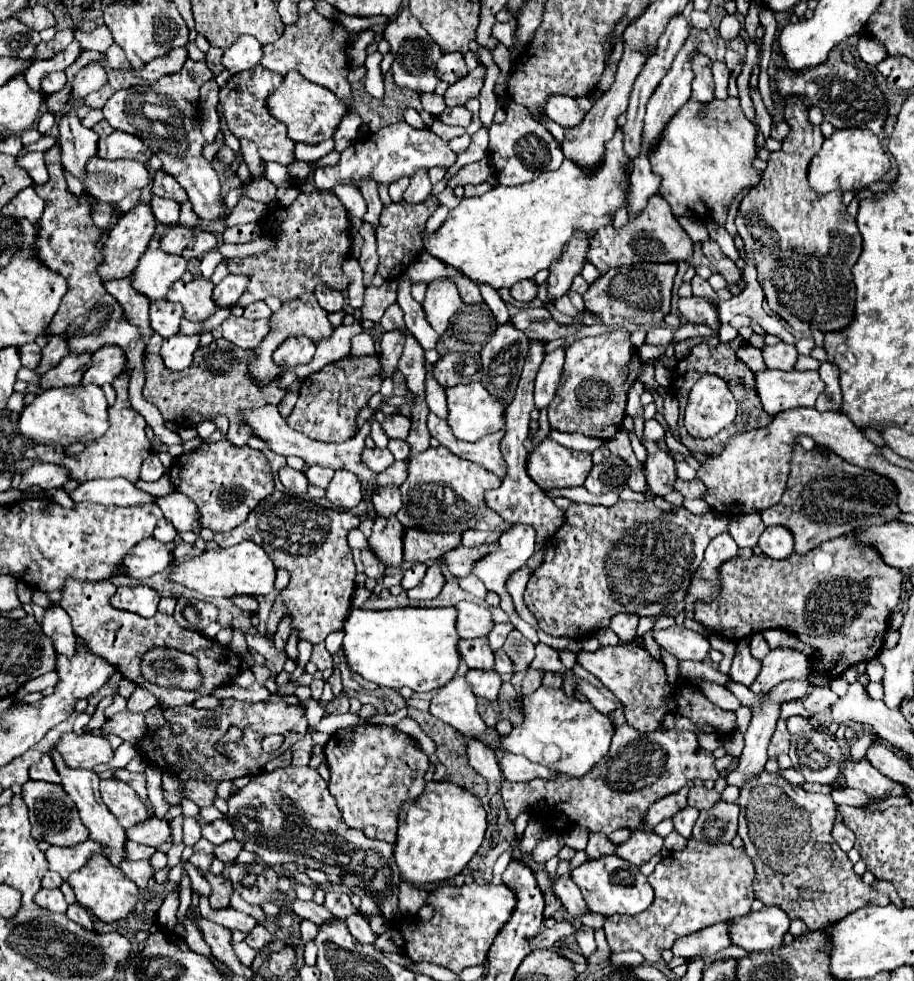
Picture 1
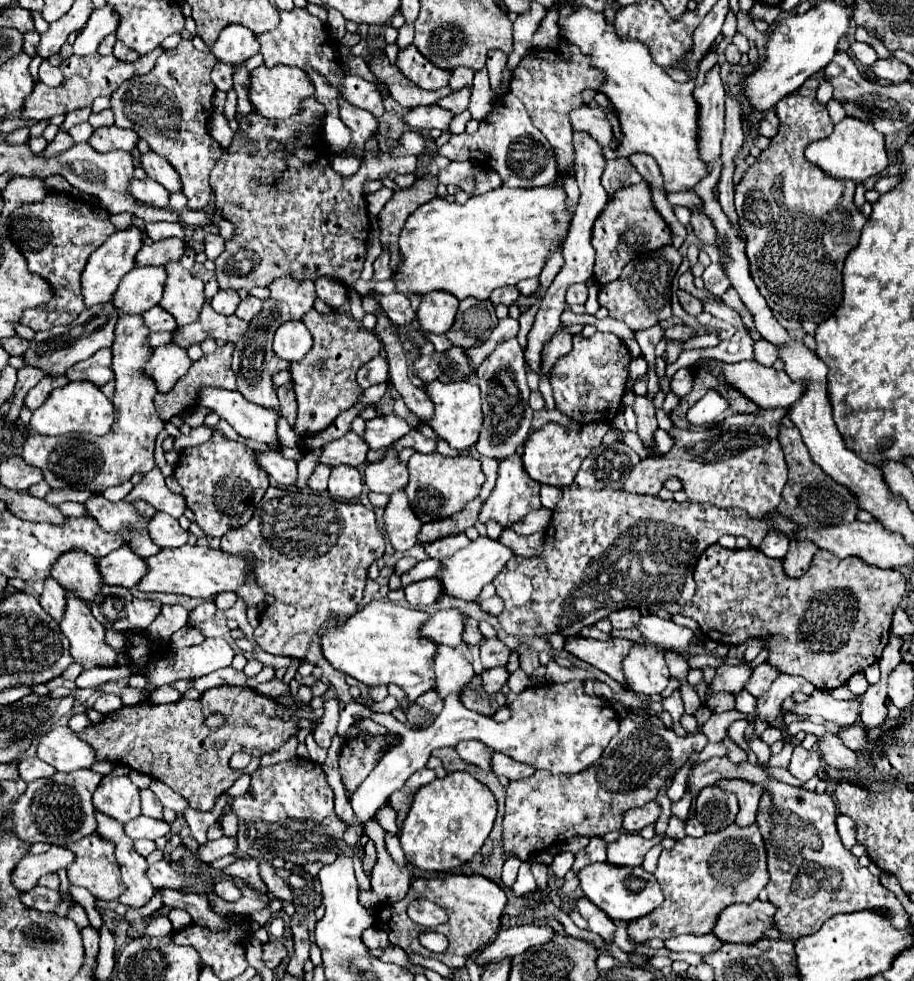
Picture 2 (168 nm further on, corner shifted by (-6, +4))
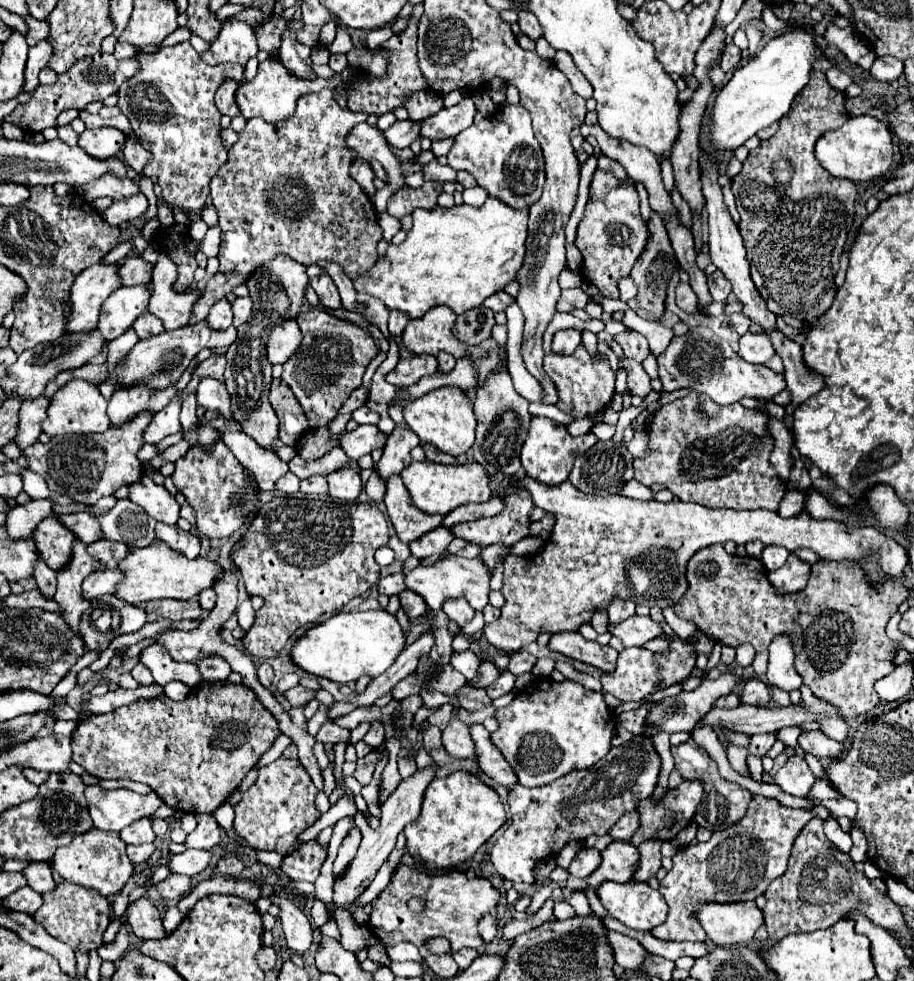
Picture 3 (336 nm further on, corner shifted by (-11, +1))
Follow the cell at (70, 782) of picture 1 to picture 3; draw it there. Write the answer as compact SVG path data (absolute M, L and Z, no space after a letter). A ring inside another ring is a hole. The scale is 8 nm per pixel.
M145 896L139 898L137 902L129 904L129 908L127 908L127 922L131 924L133 932L139 938L143 938L143 940L167 936L165 928L161 924L159 910Z

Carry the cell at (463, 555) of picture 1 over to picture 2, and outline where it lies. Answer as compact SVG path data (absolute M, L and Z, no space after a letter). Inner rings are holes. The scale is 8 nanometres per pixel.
M456 533L456 535L448 535L442 539L436 539L432 543L424 545L424 551L428 557L442 561L442 557L450 557L450 553L456 553L458 549L466 547L470 543L470 539L464 533Z

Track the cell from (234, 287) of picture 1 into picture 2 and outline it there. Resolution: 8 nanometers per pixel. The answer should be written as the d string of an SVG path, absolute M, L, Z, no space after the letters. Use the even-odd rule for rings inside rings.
M232 289L230 291L218 291L212 299L212 309L220 315L232 315L234 309L238 307L238 301L240 301L240 297L236 291L232 291Z

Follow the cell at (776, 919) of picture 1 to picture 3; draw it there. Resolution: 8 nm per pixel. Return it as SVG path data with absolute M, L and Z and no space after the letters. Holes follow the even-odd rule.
M755 902L707 904L699 908L697 918L717 946L751 944L755 930L763 926L763 910Z

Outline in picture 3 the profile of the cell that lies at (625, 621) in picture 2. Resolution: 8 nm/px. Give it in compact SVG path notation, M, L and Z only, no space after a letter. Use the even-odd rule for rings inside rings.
M613 600L607 608L607 614L609 614L611 624L619 624L619 622L635 616L635 602L631 602L631 600Z

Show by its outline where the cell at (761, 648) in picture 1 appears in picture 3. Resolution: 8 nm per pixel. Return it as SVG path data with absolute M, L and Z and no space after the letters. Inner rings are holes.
M743 644L743 646L737 648L737 658L735 658L735 660L737 660L741 666L751 666L753 658L755 658L755 650L751 648L751 644Z

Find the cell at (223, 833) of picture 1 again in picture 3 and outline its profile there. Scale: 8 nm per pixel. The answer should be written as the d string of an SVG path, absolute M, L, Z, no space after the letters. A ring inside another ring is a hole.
M197 814L197 828L185 840L187 848L207 848L211 850L221 836L221 826L213 818L213 814Z

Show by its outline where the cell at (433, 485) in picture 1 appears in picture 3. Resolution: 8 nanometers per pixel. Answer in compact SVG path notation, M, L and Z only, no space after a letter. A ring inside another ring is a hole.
M411 462L403 472L401 478L411 492L411 498L415 506L427 514L449 514L457 506L469 504L469 502L487 502L491 498L489 488L489 476L483 472L481 464L435 464L435 462Z

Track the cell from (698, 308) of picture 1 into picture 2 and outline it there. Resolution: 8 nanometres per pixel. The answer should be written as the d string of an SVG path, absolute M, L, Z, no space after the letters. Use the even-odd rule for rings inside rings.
M678 291L678 301L680 301L682 309L684 309L688 315L698 315L698 313L702 313L702 301L696 299L696 297L690 295L690 293Z

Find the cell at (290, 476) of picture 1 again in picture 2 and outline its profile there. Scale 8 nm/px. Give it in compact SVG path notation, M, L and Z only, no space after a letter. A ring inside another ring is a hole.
M268 449L268 451L256 451L256 463L262 471L268 473L274 481L280 485L294 485L296 483L296 461L286 459L278 449Z

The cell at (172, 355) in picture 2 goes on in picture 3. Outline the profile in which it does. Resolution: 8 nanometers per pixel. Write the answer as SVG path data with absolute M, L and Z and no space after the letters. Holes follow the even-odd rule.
M141 384L135 388L117 388L109 400L109 408L107 408L109 420L111 424L117 426L131 420L135 414L147 408L159 412L175 398L175 392L177 392L177 384L173 384L173 388L165 388L163 392L151 392L151 388L143 388Z

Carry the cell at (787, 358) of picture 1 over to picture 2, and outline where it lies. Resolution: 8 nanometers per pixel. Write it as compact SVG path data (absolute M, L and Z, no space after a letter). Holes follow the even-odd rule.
M760 339L760 341L754 341L754 359L762 365L772 365L778 359L778 353L774 353L772 345L766 345Z

